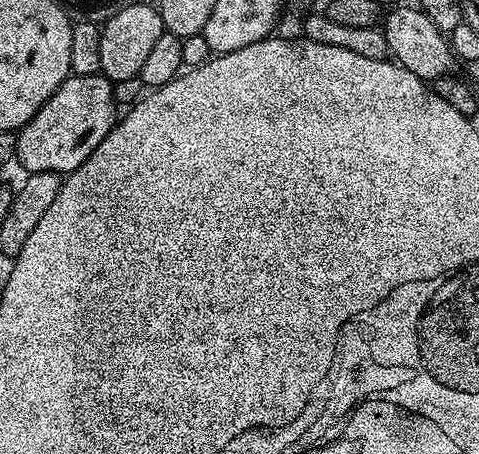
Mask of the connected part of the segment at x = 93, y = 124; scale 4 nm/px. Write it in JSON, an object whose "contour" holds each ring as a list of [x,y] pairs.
{"contour":[[[104,74],[95,76],[70,75],[47,98],[45,105],[17,132],[16,163],[26,168],[26,173],[55,172],[68,174],[82,164],[107,138],[119,119],[117,104],[113,101],[114,81]]]}

